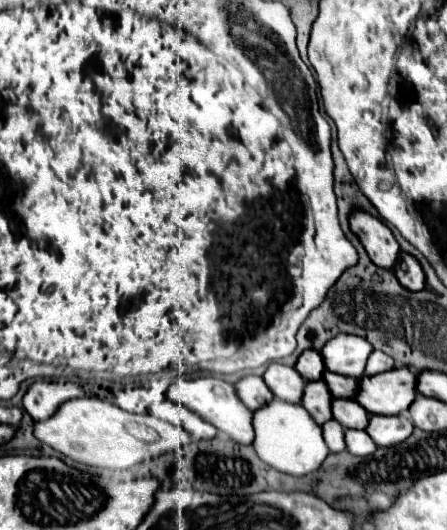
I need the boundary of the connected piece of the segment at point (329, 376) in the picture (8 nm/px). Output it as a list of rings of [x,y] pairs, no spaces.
[[[324,372],[324,382],[328,384],[334,398],[354,398],[358,392],[358,380],[348,378],[348,376]]]

